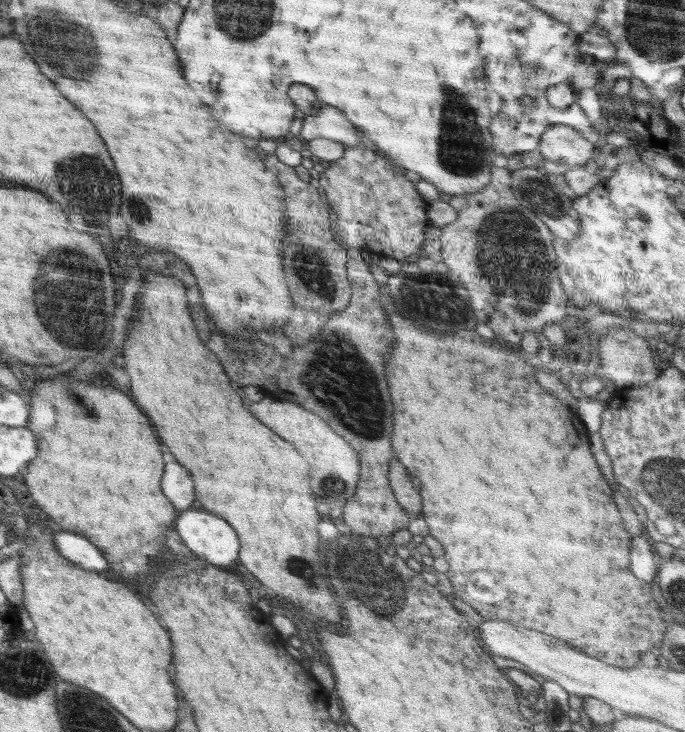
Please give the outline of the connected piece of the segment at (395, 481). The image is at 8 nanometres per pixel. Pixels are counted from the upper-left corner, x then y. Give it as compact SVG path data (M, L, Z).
M397 459L389 462L388 480L398 504L410 514L411 518L420 517L422 514L420 492L412 485L412 476L407 468Z

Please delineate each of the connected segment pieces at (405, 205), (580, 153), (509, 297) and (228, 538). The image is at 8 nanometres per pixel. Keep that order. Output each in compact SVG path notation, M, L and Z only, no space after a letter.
M346 147L342 158L330 162L330 168L325 168L319 174L319 183L326 192L330 209L337 216L339 234L346 248L360 248L370 251L375 258L390 257L400 261L411 260L420 251L425 241L424 232L430 226L427 219L427 203L418 194L414 183L404 174L404 168L394 164L390 158L384 158L366 150L366 148Z
M571 126L548 127L540 137L536 152L542 160L557 164L565 164L568 168L584 167L591 160L596 150L596 144L580 136Z
M492 163L491 181L482 190L447 197L447 203L456 209L458 218L441 229L441 252L437 259L446 263L468 290L478 322L488 324L494 334L506 342L519 344L525 332L540 333L544 325L562 320L570 304L570 297L556 276L557 258L553 247L556 236L527 206L515 198L510 174L512 168L498 168Z
M186 510L174 524L183 543L210 564L226 566L238 558L238 538L232 526L206 510Z

